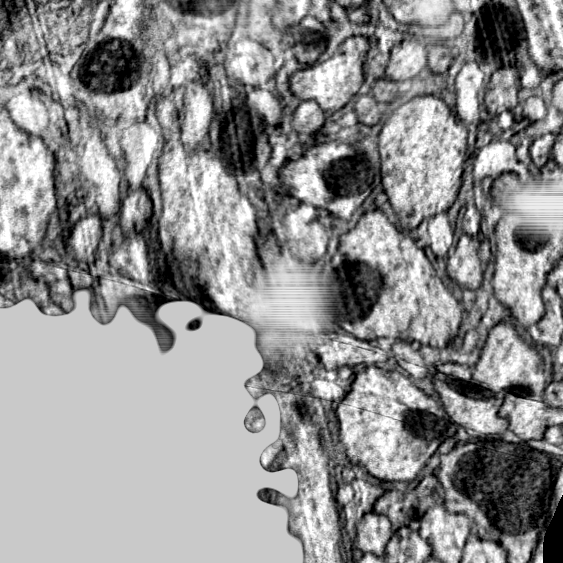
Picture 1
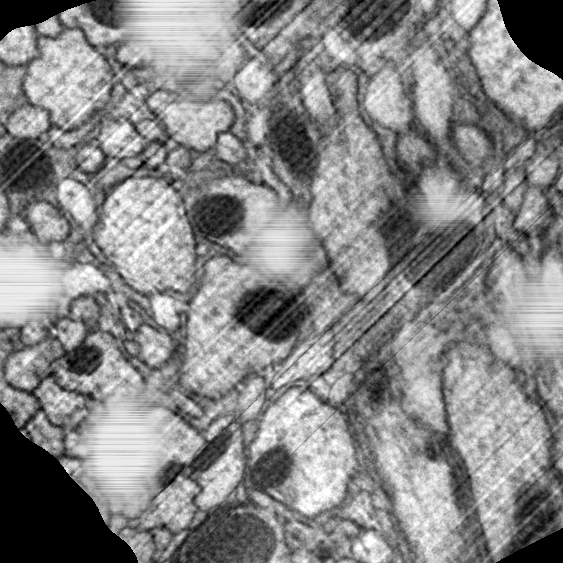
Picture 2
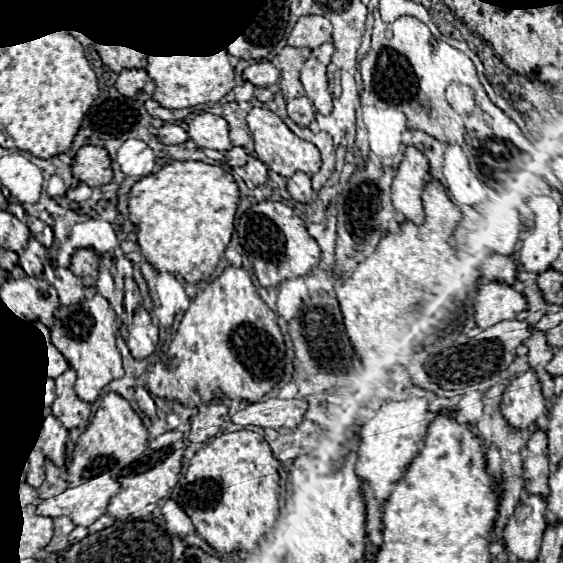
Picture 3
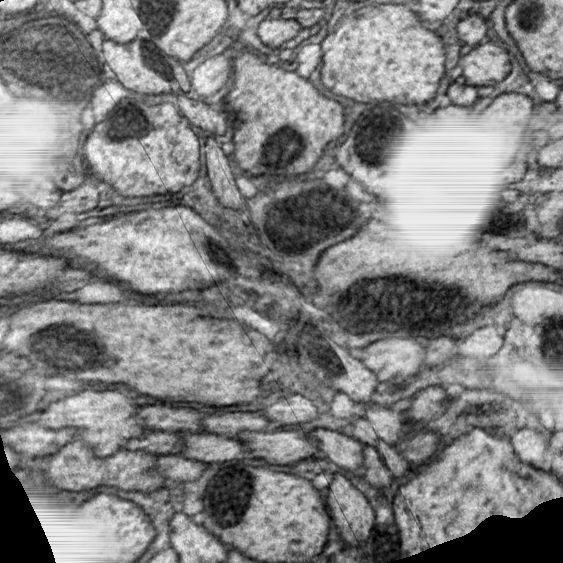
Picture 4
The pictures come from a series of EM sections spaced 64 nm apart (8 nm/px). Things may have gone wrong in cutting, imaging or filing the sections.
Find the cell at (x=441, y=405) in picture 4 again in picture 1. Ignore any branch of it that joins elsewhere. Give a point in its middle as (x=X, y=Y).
(x=84, y=241)

